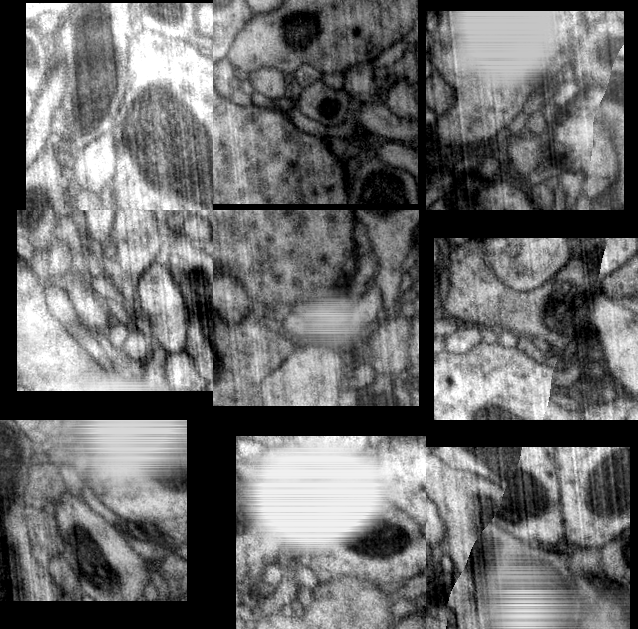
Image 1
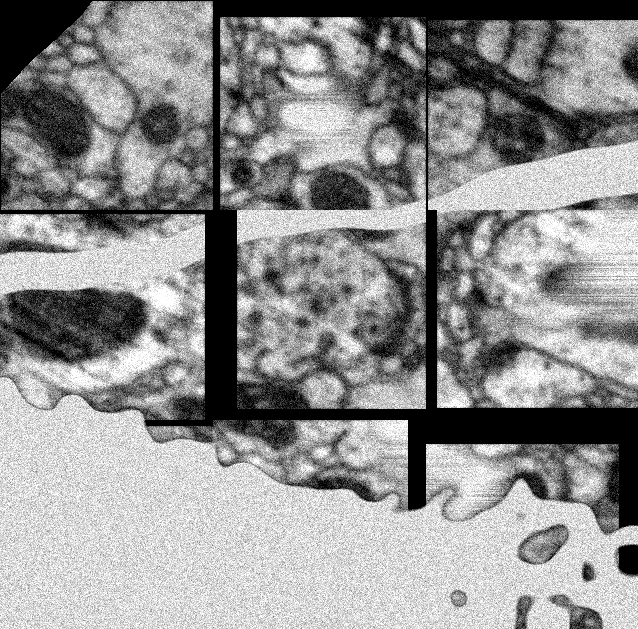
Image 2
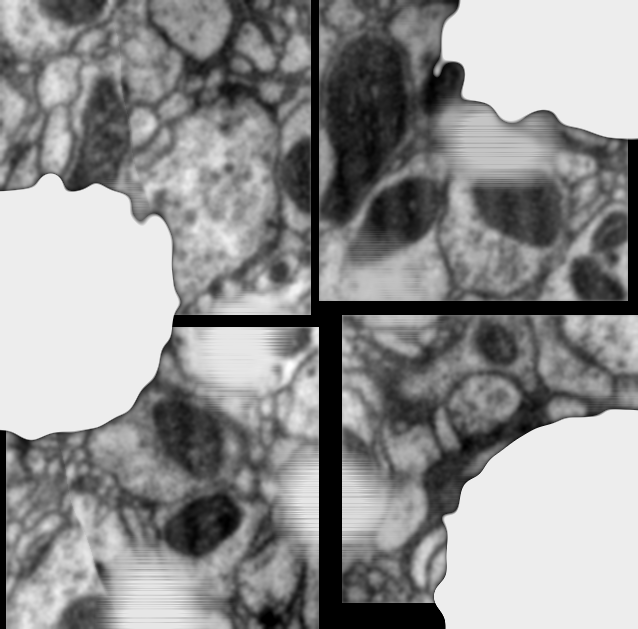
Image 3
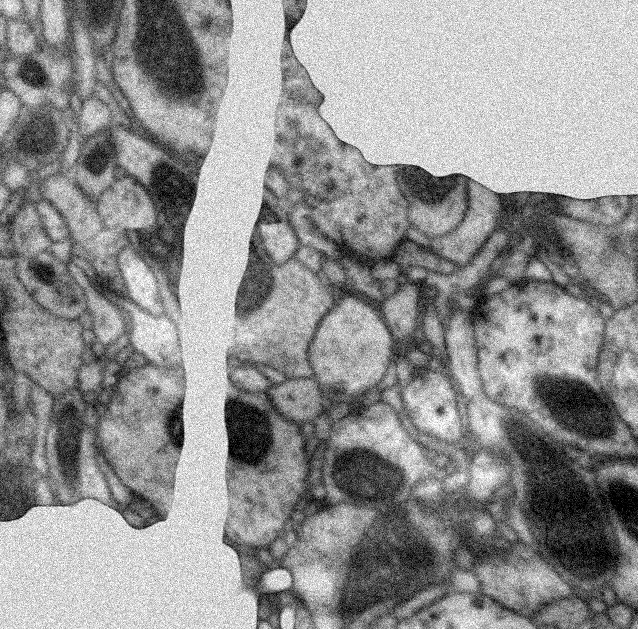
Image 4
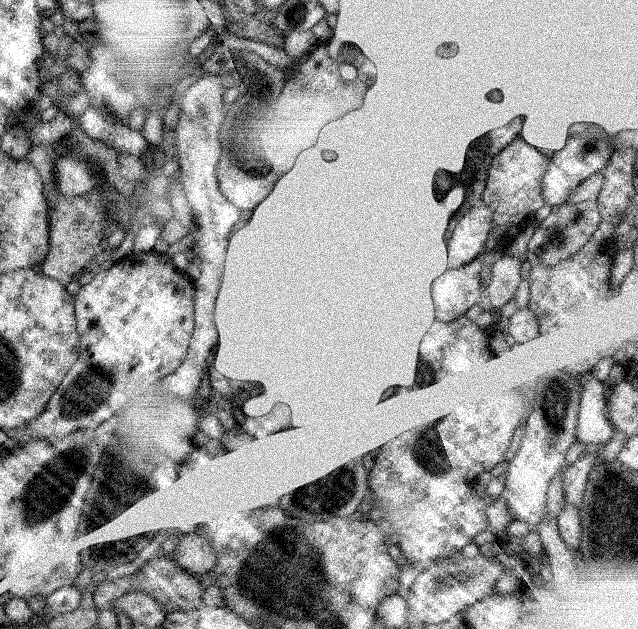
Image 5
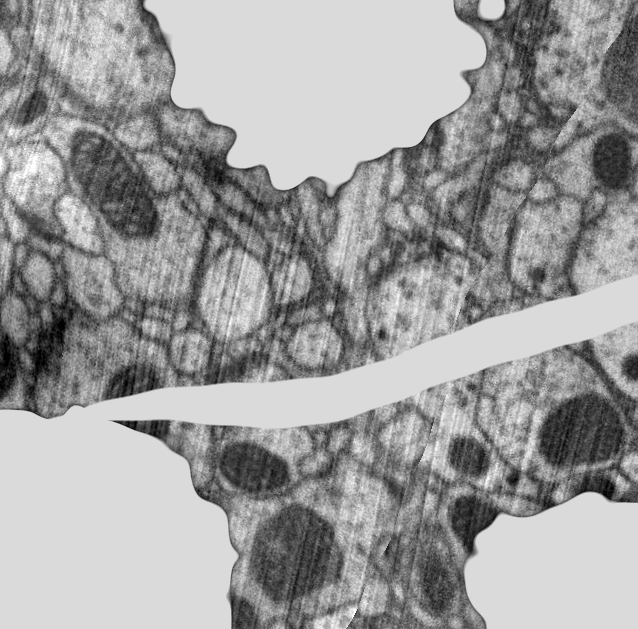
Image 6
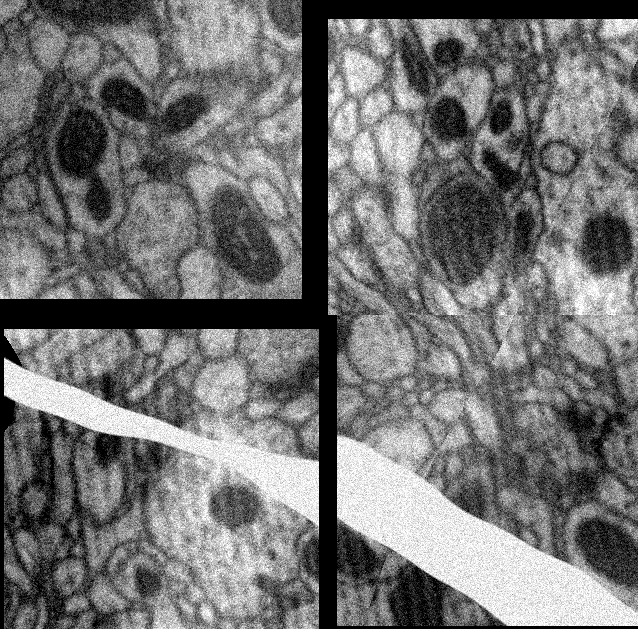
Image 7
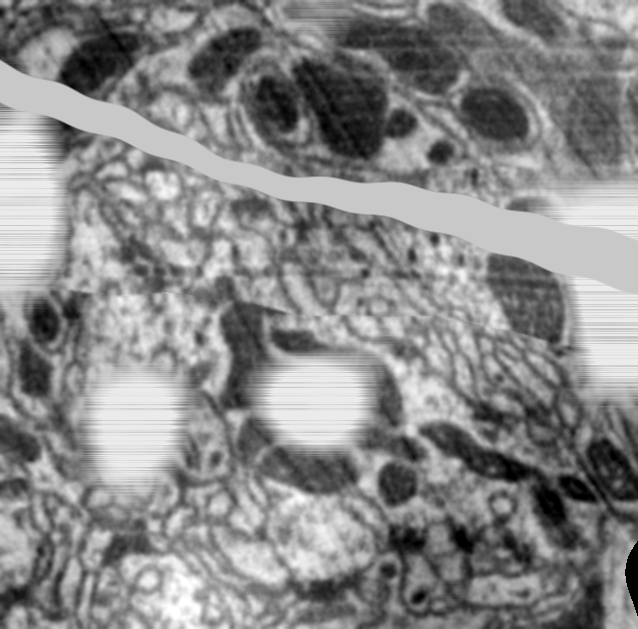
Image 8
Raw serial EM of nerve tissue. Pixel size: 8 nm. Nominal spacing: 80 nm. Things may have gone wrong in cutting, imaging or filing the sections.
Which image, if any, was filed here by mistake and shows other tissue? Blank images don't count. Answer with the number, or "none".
8

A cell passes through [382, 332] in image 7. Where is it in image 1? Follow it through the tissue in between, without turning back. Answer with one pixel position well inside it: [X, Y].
[301, 398]

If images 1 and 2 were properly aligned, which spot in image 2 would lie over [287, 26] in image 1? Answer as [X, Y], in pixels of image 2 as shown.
[148, 123]

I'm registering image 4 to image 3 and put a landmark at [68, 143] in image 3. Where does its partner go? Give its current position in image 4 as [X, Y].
[147, 280]

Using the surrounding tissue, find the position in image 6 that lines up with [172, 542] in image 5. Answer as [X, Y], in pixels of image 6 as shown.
[383, 585]

